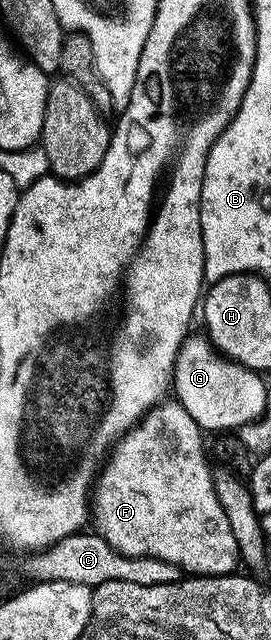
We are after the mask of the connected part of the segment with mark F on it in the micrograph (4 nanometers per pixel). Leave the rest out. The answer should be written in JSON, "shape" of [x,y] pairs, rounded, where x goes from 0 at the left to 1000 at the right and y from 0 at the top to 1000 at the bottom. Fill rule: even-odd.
{"shape":[[[605,623],[590,627],[572,638],[554,639],[498,669],[458,677],[454,681],[424,691],[417,706],[391,716],[387,725],[362,741],[343,759],[343,781],[328,789],[328,808],[343,816],[347,831],[376,838],[399,845],[413,856],[439,864],[454,864],[461,869],[550,869],[565,873],[605,875],[609,880],[649,883],[657,889],[690,898],[830,902],[841,895],[871,894],[875,884],[867,884],[867,881],[886,881],[889,877],[882,856],[860,842],[860,830],[845,823],[845,811],[801,780],[786,733],[764,728],[764,708],[749,703],[745,681],[753,683],[753,678],[742,675],[734,663],[720,659],[712,648],[697,648],[697,642],[683,642],[683,636],[661,625]]]}

